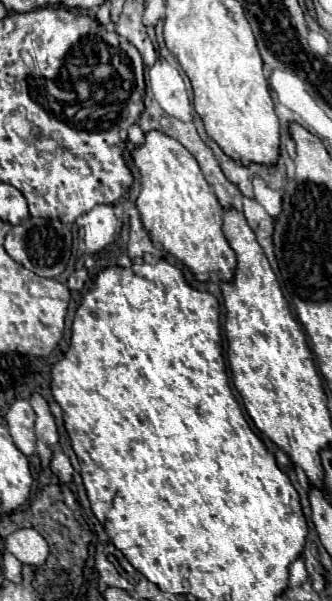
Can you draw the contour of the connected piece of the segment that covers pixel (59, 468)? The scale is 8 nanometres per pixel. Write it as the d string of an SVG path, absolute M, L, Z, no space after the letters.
M56 452L56 454L54 454L54 460L52 460L52 464L50 464L50 470L60 478L62 484L72 482L72 472L74 472L74 468L72 468L68 456L64 456L62 452Z

